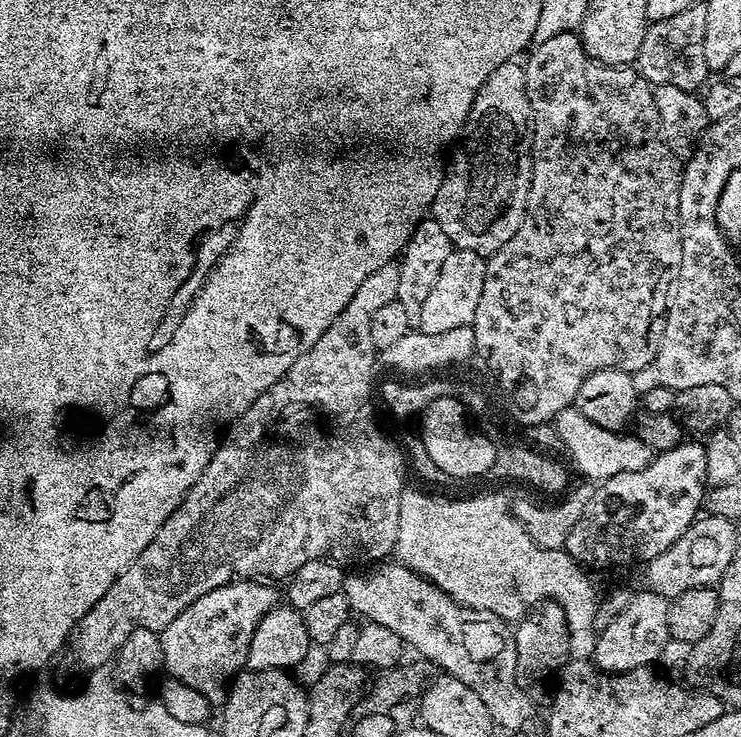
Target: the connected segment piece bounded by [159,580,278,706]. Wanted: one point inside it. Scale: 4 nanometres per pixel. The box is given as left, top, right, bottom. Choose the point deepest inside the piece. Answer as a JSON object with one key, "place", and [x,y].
{"place":[207,645]}

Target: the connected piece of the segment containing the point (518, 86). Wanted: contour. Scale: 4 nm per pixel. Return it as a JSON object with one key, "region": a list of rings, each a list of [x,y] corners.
{"region":[[[511,59],[502,62],[478,90],[464,127],[447,153],[431,219],[446,230],[453,246],[487,258],[522,226],[531,181],[532,107],[526,98],[523,63]]]}

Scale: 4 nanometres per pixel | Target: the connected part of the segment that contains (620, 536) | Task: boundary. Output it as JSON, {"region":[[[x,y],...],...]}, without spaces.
{"region":[[[692,438],[685,439],[678,446],[653,455],[650,463],[642,470],[630,470],[614,474],[614,478],[597,483],[592,490],[590,502],[574,530],[566,538],[563,549],[570,553],[581,566],[592,568],[612,568],[615,564],[632,564],[635,560],[653,560],[662,550],[670,550],[689,526],[698,519],[706,500],[706,454],[703,443],[695,444]]]}

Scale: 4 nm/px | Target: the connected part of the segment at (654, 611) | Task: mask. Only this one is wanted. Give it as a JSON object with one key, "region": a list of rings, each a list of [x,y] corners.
{"region":[[[643,590],[631,597],[629,604],[617,617],[598,633],[594,663],[602,672],[629,672],[635,668],[655,665],[656,659],[670,644],[668,634],[669,597],[651,590]]]}

